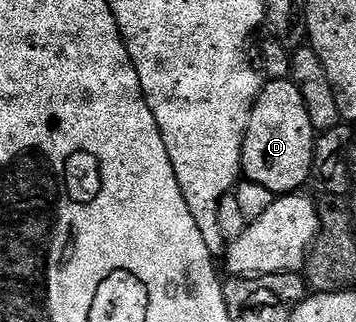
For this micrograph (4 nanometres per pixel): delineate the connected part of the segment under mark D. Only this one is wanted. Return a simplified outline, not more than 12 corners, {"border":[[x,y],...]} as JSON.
{"border":[[289,78],[263,82],[242,175],[275,197],[312,179],[316,132]]}

